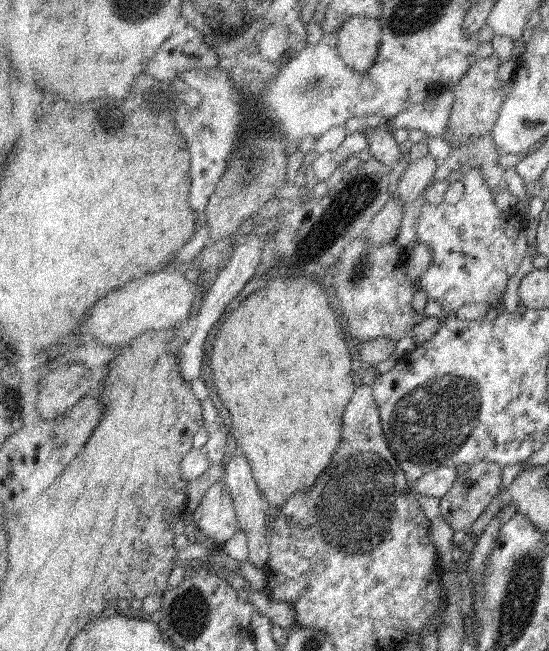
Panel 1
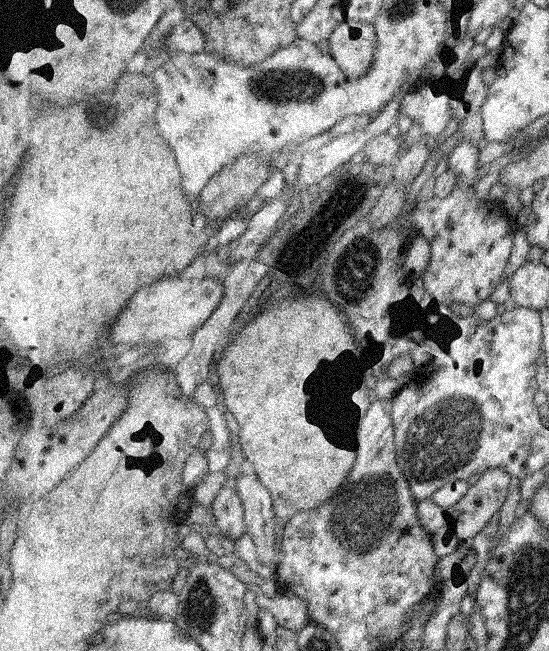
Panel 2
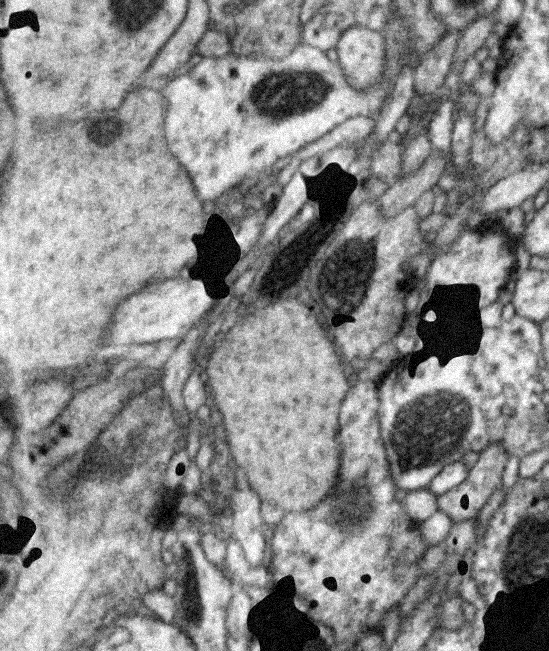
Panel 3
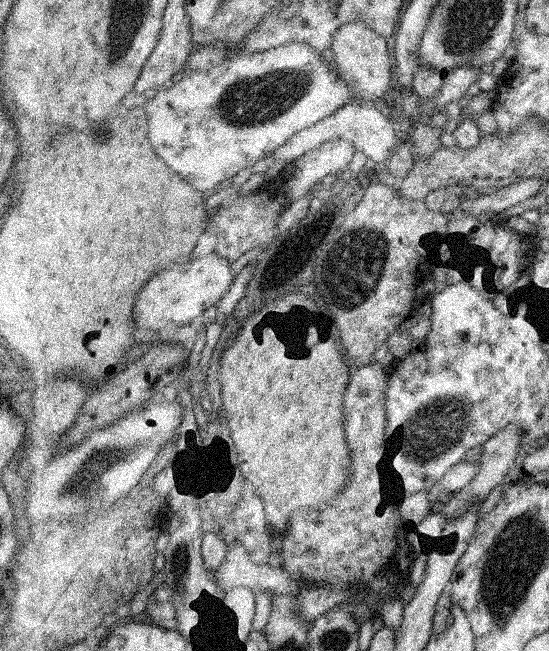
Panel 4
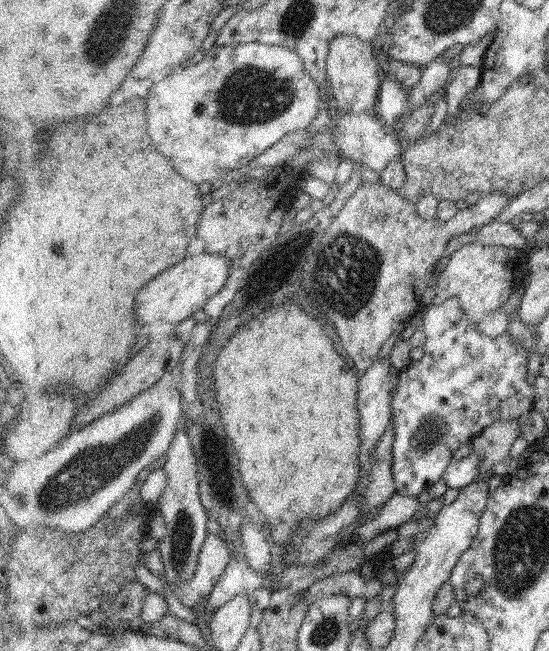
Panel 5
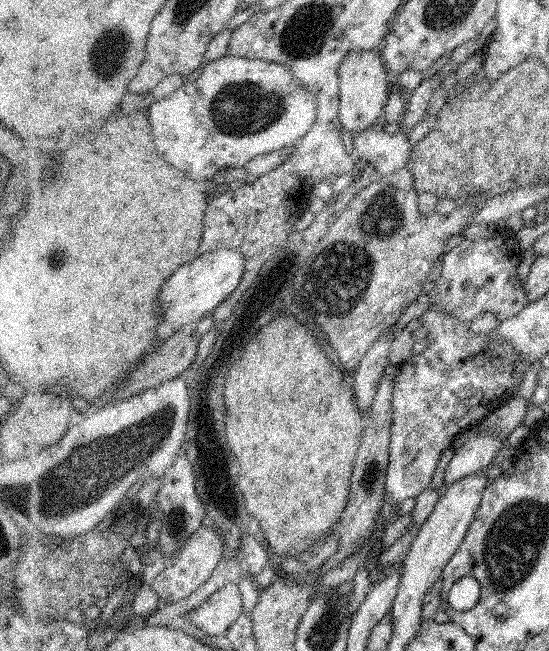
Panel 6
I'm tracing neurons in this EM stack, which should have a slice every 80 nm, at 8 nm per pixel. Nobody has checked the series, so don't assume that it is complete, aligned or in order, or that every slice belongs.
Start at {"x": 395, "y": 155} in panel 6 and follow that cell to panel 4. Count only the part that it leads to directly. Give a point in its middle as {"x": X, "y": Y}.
{"x": 374, "y": 135}

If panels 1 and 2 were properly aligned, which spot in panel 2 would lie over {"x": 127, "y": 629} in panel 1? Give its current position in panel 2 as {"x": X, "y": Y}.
{"x": 136, "y": 630}

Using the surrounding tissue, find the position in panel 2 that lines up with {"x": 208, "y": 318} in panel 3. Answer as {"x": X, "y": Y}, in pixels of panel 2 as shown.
{"x": 219, "y": 319}

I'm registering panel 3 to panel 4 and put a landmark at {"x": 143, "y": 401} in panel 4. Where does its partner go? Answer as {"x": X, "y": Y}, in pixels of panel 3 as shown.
{"x": 128, "y": 406}

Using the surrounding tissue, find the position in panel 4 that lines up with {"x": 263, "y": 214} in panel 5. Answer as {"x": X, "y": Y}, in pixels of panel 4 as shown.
{"x": 268, "y": 212}

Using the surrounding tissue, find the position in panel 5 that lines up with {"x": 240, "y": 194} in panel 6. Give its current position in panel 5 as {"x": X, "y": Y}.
{"x": 234, "y": 191}

